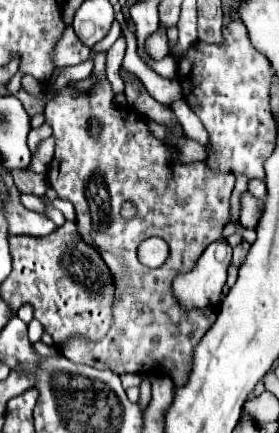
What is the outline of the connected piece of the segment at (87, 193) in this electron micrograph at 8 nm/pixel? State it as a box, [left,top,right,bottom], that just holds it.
[44,51,234,386]

